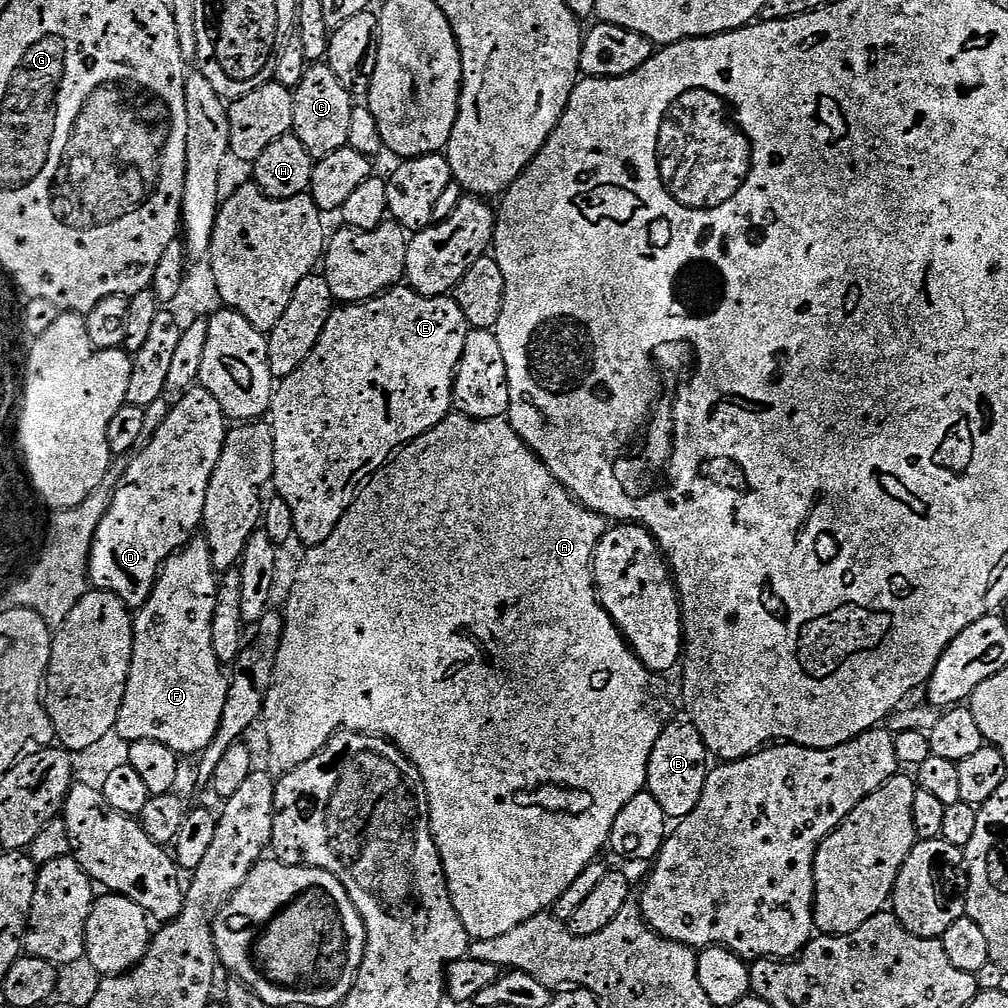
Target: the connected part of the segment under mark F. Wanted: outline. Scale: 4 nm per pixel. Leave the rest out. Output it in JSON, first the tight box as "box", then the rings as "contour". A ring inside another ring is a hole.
{"box":[114,538,228,754],"contour":[[[202,538],[189,539],[180,551],[175,552],[161,566],[152,593],[145,604],[139,605],[132,622],[132,657],[128,662],[124,697],[114,729],[123,739],[129,742],[162,742],[177,754],[200,754],[212,743],[220,726],[224,698],[228,693],[227,683],[216,677],[216,672],[212,669],[213,661],[209,656],[212,651],[211,622],[217,587],[218,576],[212,566],[208,544]]]}

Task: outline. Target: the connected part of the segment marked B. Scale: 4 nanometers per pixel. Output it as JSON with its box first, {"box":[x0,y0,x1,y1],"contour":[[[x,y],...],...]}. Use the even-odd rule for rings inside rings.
{"box":[646,722,710,818],"contour":[[[691,722],[684,724],[665,723],[660,736],[654,742],[648,759],[648,782],[646,791],[658,806],[662,806],[665,817],[683,818],[691,814],[704,789],[710,771],[710,753],[702,742],[698,730]]]}

